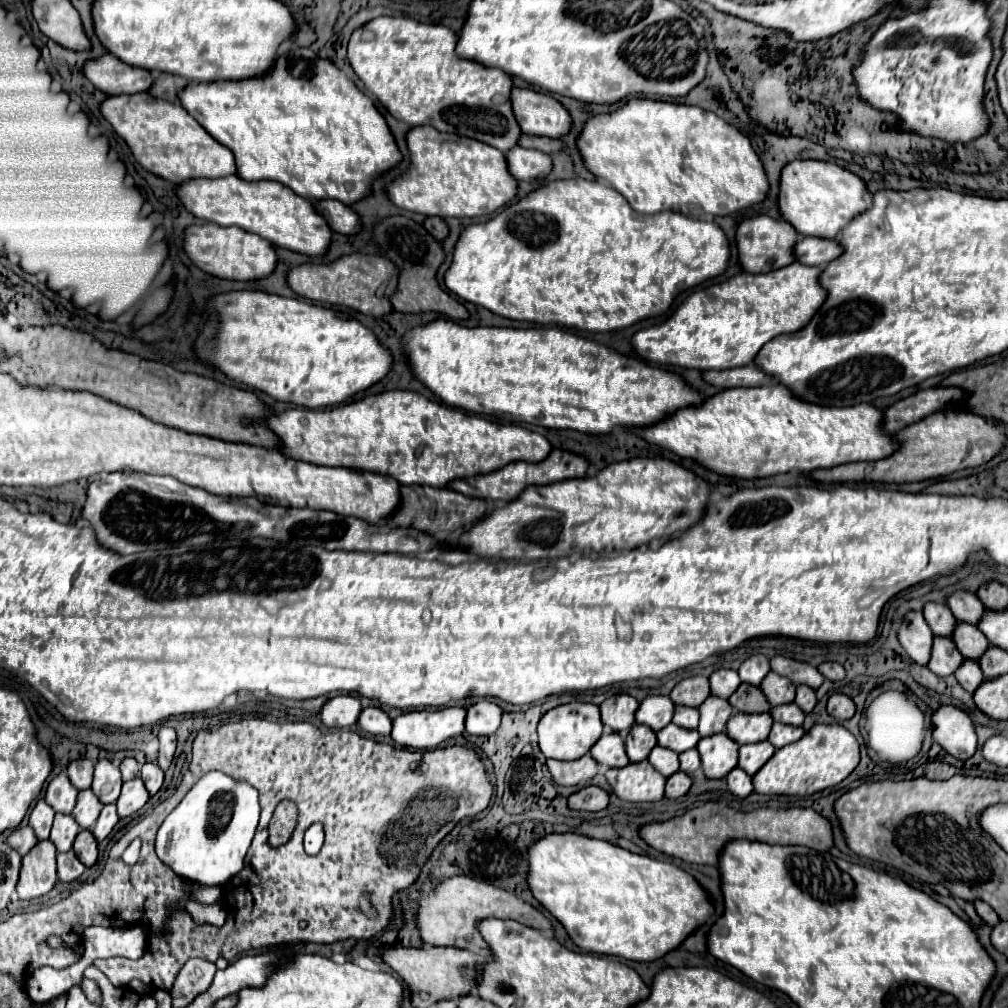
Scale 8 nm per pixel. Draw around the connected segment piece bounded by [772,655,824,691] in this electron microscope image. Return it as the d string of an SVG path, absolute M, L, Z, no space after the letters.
M782 655L772 657L772 671L776 671L782 677L788 677L794 685L808 685L814 691L824 683L824 677L818 673L816 667L794 659L786 659Z

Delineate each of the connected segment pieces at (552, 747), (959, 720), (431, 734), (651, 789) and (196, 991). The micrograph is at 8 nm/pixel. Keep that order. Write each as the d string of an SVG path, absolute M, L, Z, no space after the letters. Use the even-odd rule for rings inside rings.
M568 703L550 709L538 723L538 747L546 759L558 761L574 761L580 759L590 751L590 747L602 735L602 721L600 721L600 707L592 703Z
M942 705L932 715L932 739L952 757L956 759L970 759L978 749L976 731L968 713L958 707Z
M464 707L408 711L394 719L392 739L412 749L432 749L442 741L464 733Z
M648 761L630 763L622 769L608 769L606 781L614 795L630 803L654 803L664 797L664 777Z
M190 959L178 973L170 995L174 1007L186 1007L190 999L200 995L210 987L217 968L214 963L203 959ZM202 969L202 971L200 971Z

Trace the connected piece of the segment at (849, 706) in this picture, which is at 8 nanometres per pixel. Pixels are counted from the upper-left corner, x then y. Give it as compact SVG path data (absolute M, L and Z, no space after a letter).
M834 693L830 699L828 699L828 713L838 719L838 721L844 721L844 719L852 719L854 713L856 713L856 705L850 697L842 695L842 693Z

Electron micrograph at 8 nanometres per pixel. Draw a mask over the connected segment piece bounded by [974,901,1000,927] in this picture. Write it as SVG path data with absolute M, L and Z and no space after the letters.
M974 901L974 905L976 905L978 915L980 915L990 927L994 927L996 923L1000 923L1000 917L994 913L994 909L992 909L988 903L984 903L984 901Z

